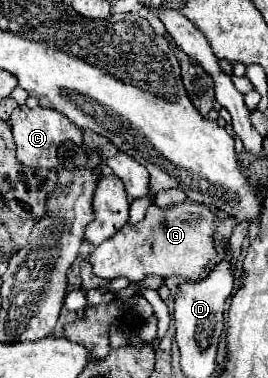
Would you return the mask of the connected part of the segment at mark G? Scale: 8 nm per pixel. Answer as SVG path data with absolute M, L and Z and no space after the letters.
M177 204L169 208L149 206L145 218L139 224L125 224L115 236L91 250L89 262L93 266L93 274L103 280L125 276L131 282L141 282L151 274L161 278L201 278L209 270L209 262L217 260L211 238L215 226L215 216L201 204Z

